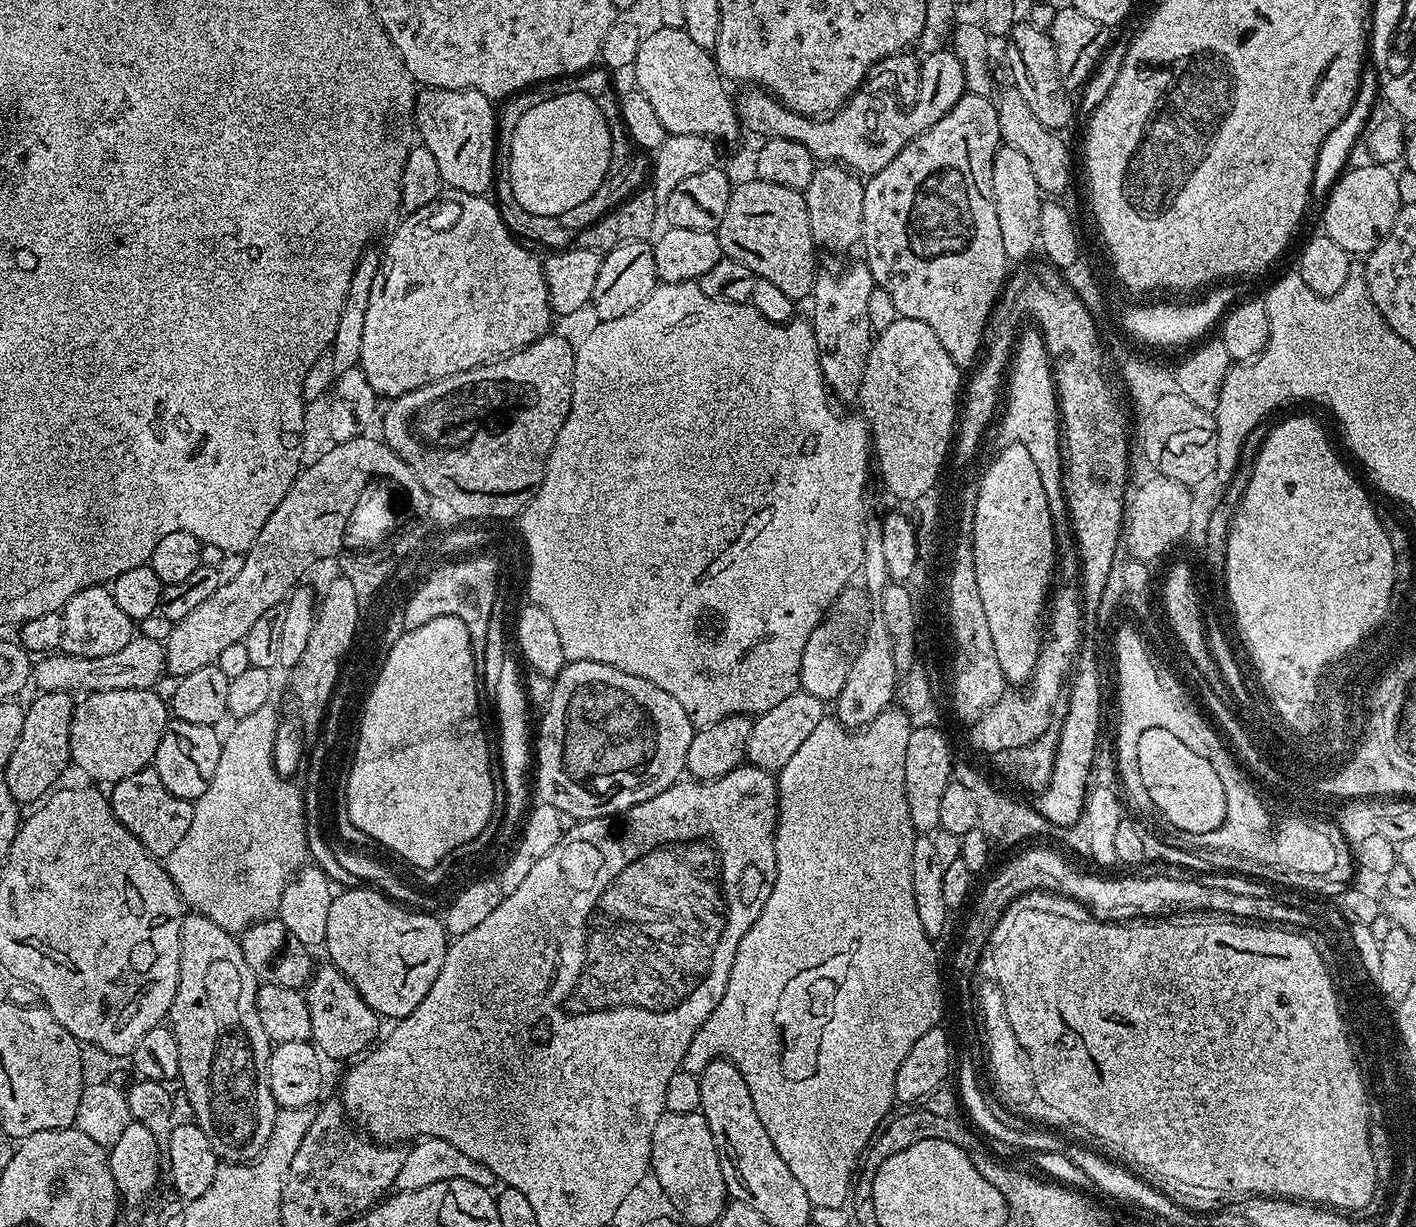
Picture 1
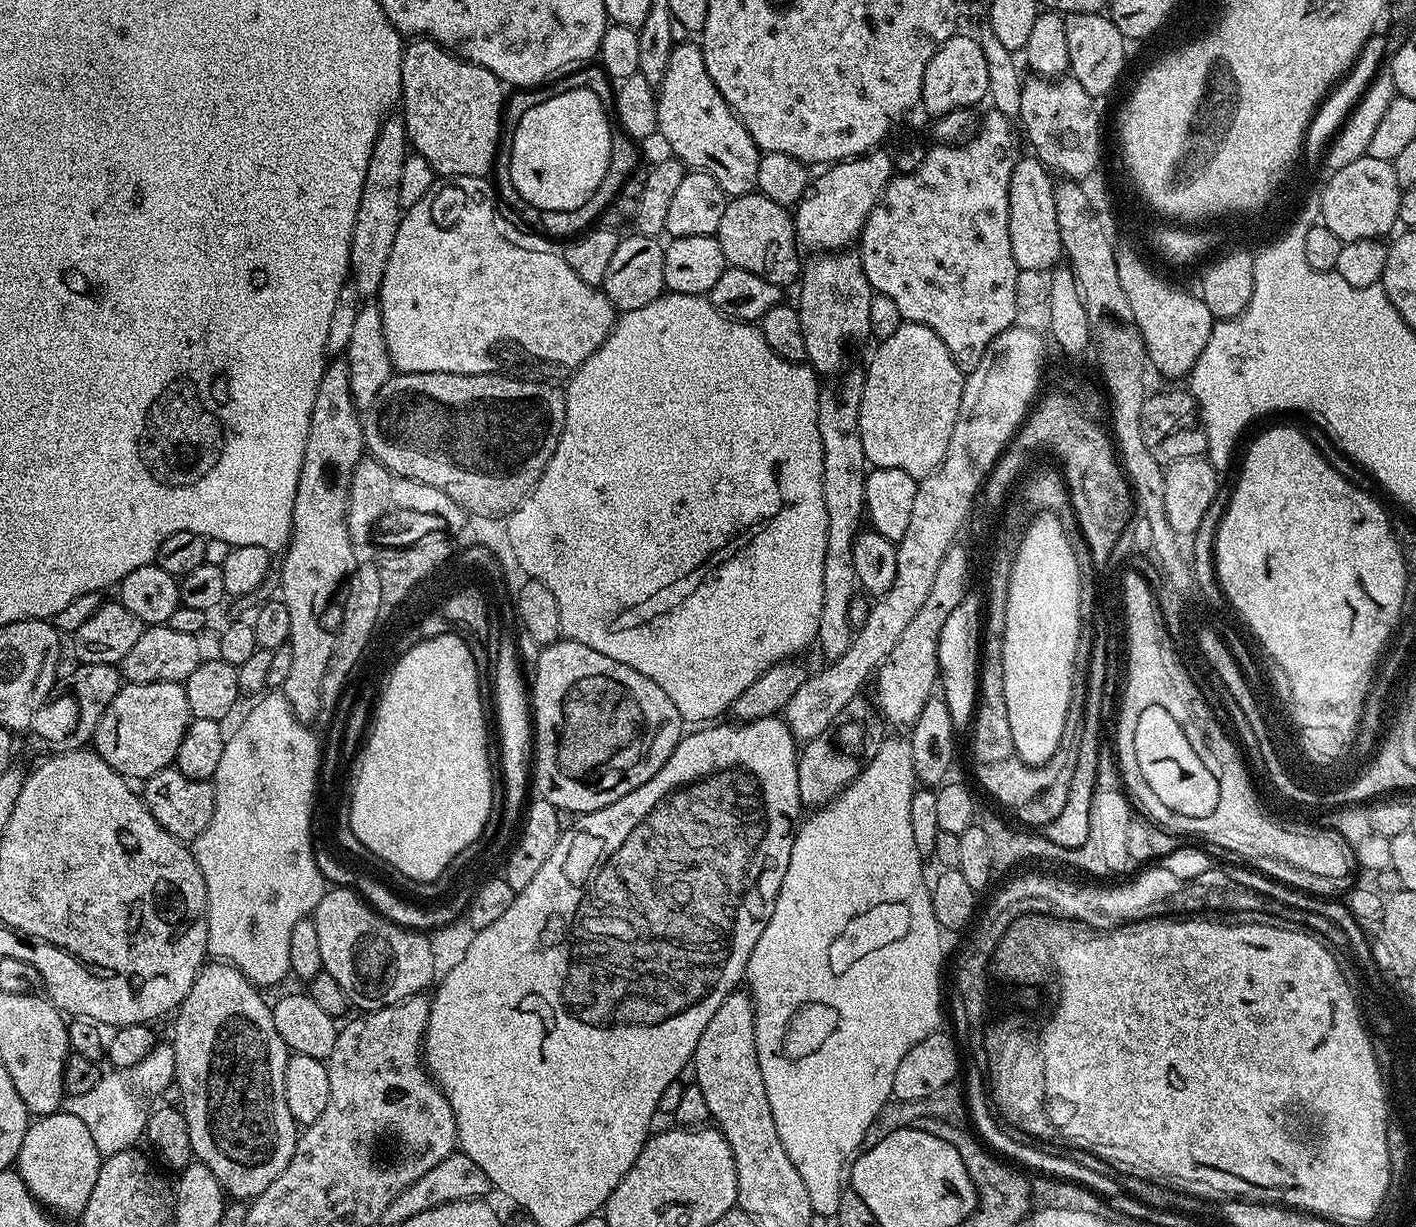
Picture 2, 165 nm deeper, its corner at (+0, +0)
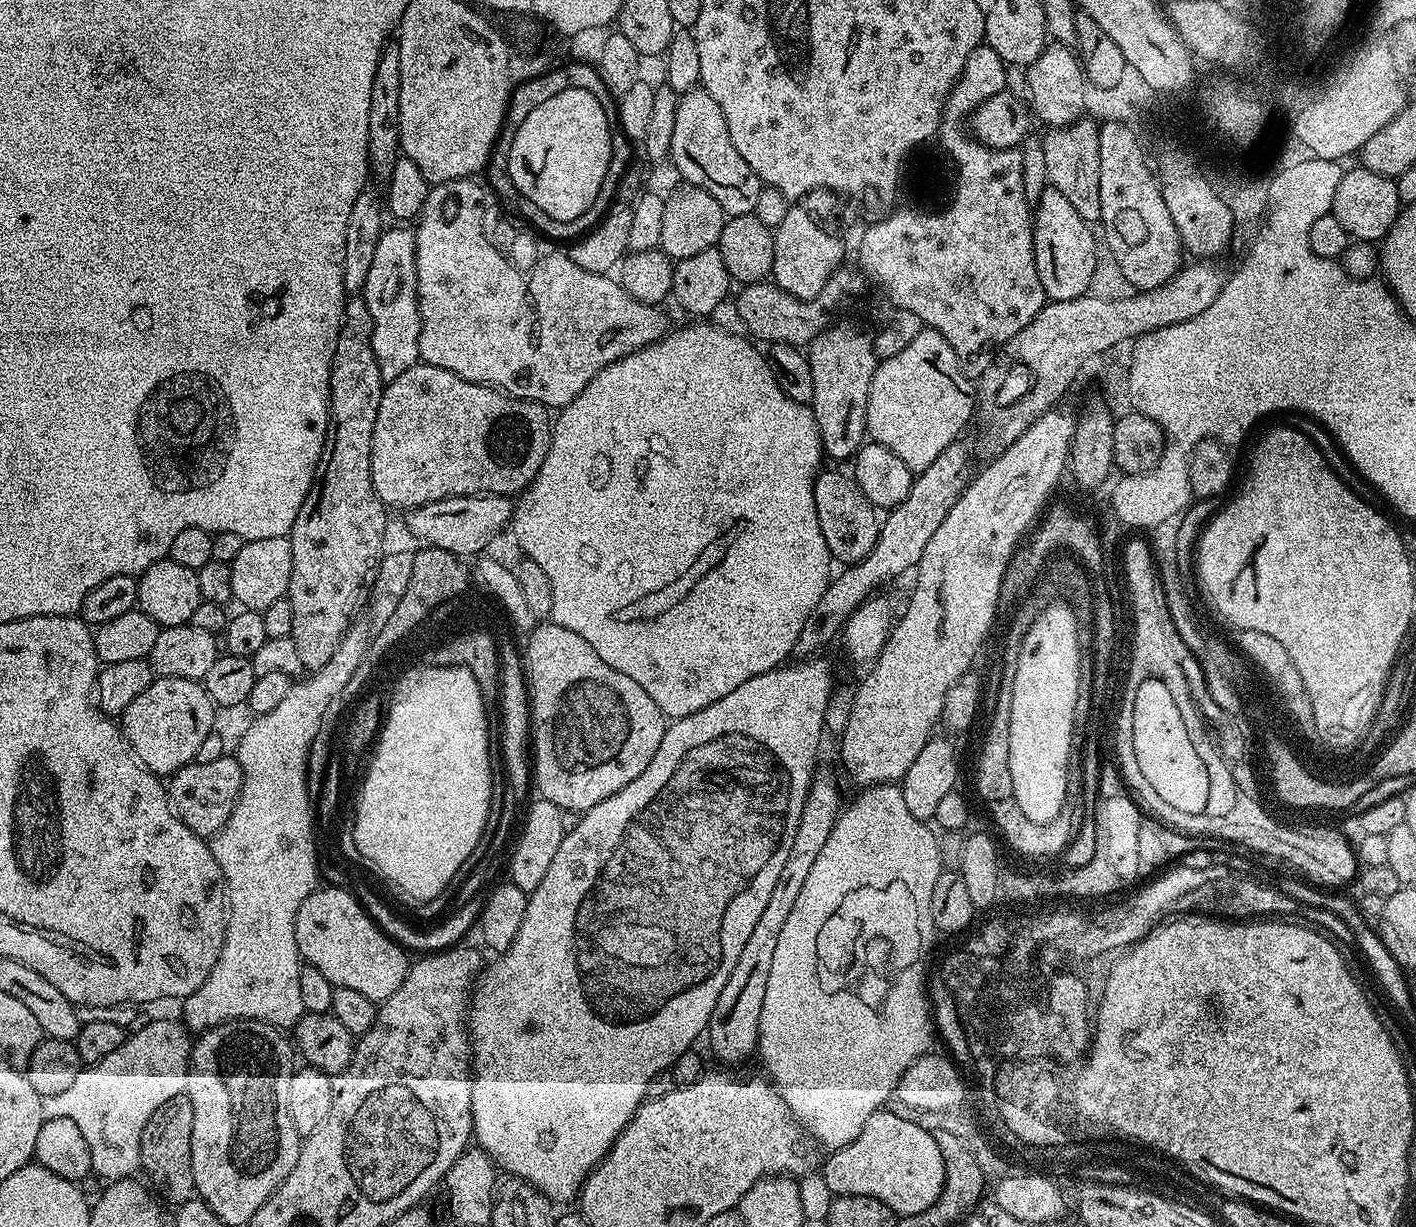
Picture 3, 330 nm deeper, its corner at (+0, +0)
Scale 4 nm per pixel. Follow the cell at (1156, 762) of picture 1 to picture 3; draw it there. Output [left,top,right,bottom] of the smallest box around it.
[1130,684,1208,814]

